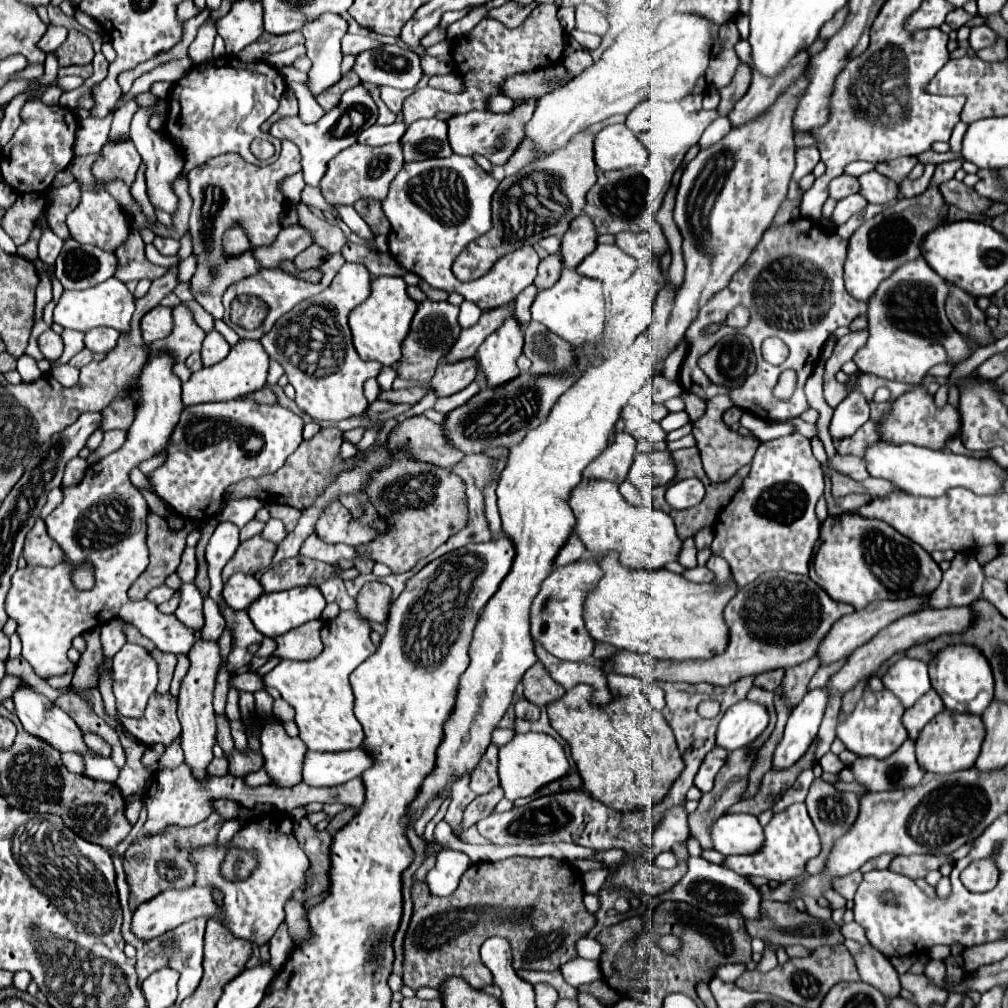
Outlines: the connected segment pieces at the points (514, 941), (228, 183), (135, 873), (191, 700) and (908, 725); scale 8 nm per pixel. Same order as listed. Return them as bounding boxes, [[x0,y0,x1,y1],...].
[[402,856,596,990],[188,140,300,318],[124,812,225,910],[178,640,224,772],[902,690,944,740]]

